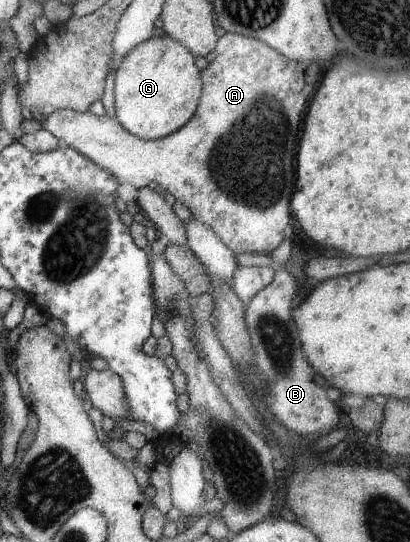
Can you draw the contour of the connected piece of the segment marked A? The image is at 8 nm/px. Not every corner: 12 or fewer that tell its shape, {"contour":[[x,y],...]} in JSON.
{"contour":[[224,33],[192,117],[42,129],[234,254],[290,223],[305,62]]}

